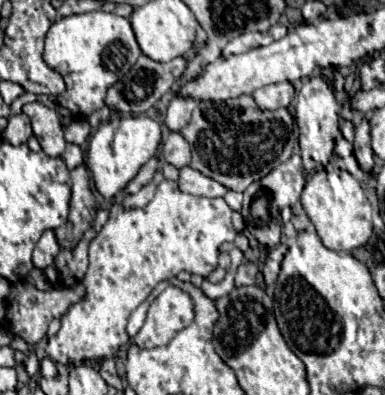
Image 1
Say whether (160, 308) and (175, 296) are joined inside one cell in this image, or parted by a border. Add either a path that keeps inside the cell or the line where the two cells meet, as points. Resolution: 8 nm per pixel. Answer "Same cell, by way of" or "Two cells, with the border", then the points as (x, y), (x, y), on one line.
Same cell, by way of (163, 301)

